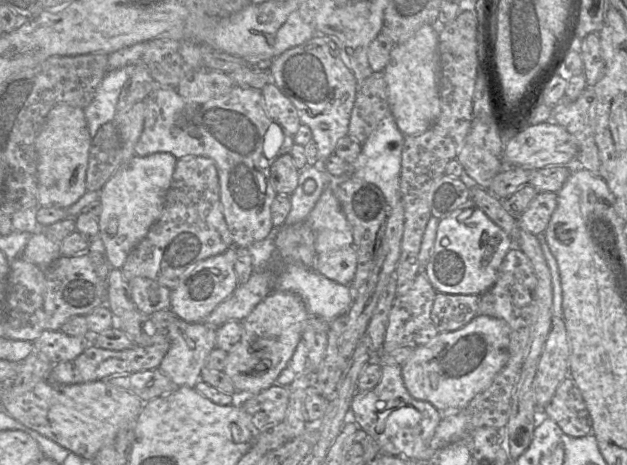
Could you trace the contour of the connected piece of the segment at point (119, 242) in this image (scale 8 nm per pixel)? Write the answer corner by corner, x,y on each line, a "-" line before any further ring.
168,152
134,155
119,166
100,190
99,237
112,268
122,268
130,252
161,217
177,160

